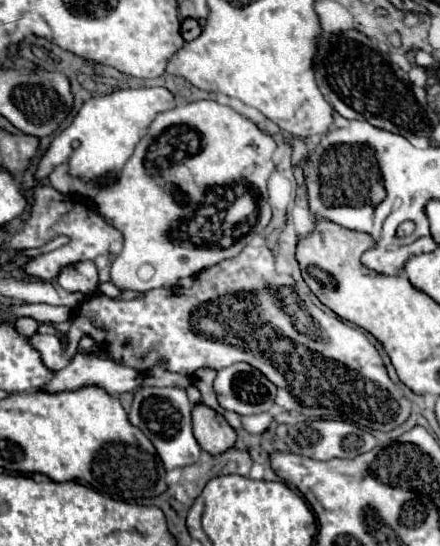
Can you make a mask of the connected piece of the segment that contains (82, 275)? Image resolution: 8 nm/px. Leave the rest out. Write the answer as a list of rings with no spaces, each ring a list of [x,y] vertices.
[[[78,262],[61,270],[59,286],[67,292],[81,292],[85,296],[93,294],[99,286],[97,268],[93,262]]]

